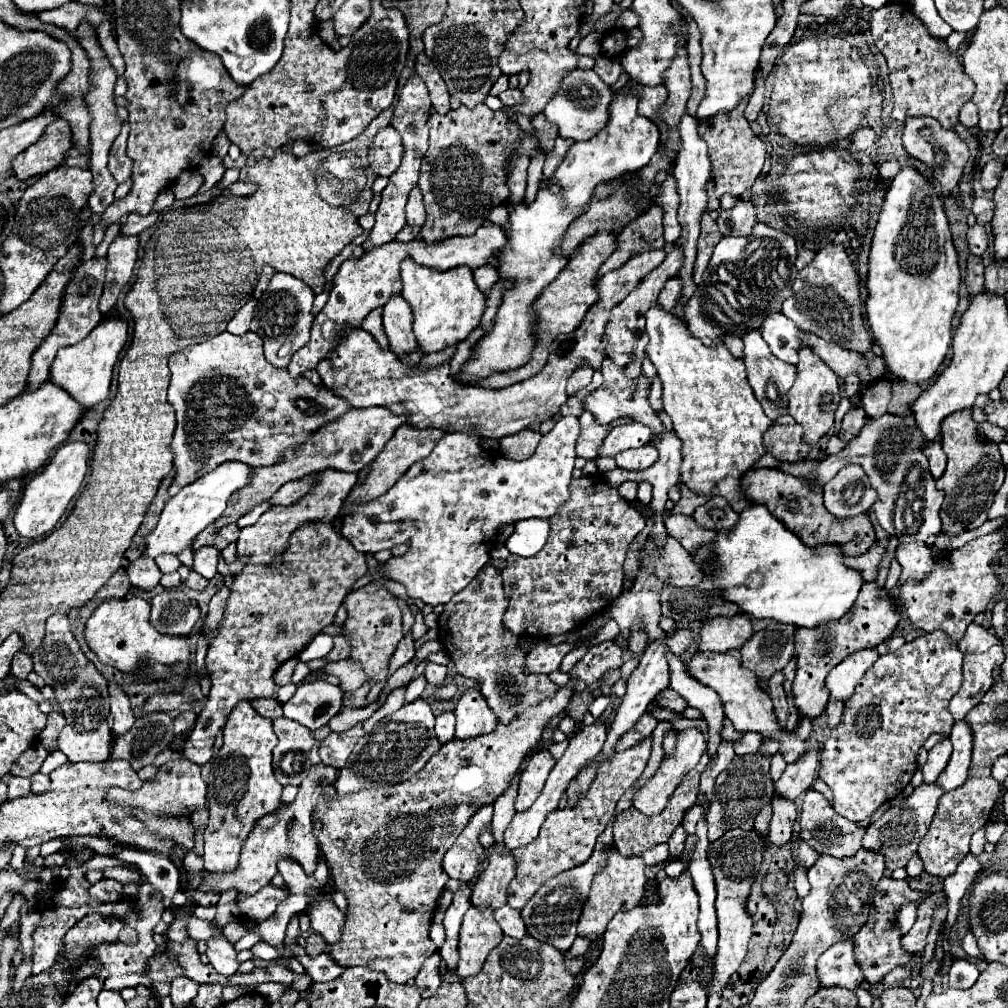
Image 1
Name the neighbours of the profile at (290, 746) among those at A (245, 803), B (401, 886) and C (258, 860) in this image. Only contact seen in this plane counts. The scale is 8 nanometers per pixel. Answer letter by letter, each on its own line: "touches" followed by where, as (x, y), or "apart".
A: touches (272, 752)
B: apart
C: touches (304, 776)

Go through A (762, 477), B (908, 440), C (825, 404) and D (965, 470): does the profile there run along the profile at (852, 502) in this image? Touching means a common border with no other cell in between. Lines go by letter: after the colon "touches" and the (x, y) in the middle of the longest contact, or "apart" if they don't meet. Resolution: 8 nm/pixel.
A: touches (832, 513)
B: touches (864, 473)
C: apart
D: apart

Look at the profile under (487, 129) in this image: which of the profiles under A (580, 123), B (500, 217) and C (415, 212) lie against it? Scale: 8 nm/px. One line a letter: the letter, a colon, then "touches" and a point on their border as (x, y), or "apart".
A: touches (552, 123)
B: touches (493, 207)
C: touches (423, 205)

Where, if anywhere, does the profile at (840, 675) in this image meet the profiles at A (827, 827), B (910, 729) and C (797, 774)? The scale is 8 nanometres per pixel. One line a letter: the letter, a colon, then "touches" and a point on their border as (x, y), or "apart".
A: apart
B: touches (862, 678)
C: apart

